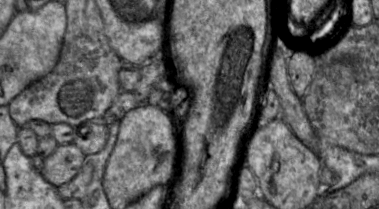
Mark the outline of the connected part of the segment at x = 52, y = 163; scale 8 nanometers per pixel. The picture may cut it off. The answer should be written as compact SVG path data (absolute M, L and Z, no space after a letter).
M74 144L58 145L56 150L44 159L41 175L54 187L72 180L79 172L87 156Z

